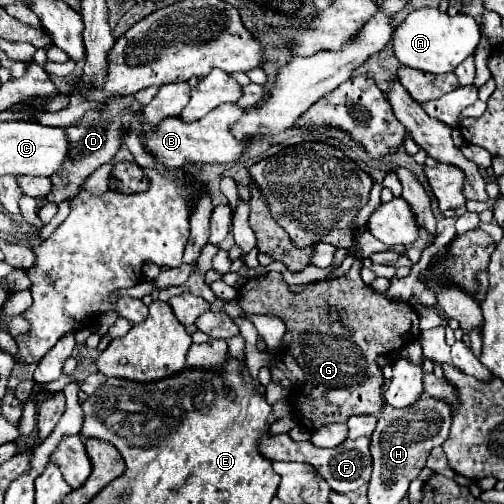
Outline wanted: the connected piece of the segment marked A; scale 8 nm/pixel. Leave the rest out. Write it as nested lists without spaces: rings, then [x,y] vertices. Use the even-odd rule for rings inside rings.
[[[422,7],[422,9],[416,9],[412,11],[394,31],[392,35],[392,49],[394,49],[394,57],[406,65],[406,67],[412,67],[412,69],[422,69],[426,73],[450,73],[458,67],[458,63],[462,63],[464,59],[468,59],[476,47],[480,43],[480,31],[478,31],[478,23],[470,17],[470,15],[454,15],[450,17],[448,13],[442,13],[438,11],[436,7]]]

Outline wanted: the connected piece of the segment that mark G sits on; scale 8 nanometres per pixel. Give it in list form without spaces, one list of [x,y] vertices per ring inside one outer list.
[[[354,263],[350,273],[342,279],[310,283],[302,293],[290,293],[284,279],[264,279],[264,275],[248,279],[238,291],[238,303],[248,313],[264,313],[280,317],[286,325],[286,333],[282,339],[280,351],[284,355],[294,357],[294,361],[304,369],[306,381],[300,387],[294,387],[290,393],[292,409],[298,417],[298,423],[310,431],[328,425],[328,423],[346,423],[352,415],[368,415],[378,413],[382,409],[380,387],[384,383],[382,371],[376,365],[376,357],[384,353],[392,353],[398,347],[410,343],[410,339],[418,339],[420,335],[419,314],[410,307],[408,302],[398,302],[386,299],[368,289],[368,285],[360,279],[362,263]]]

